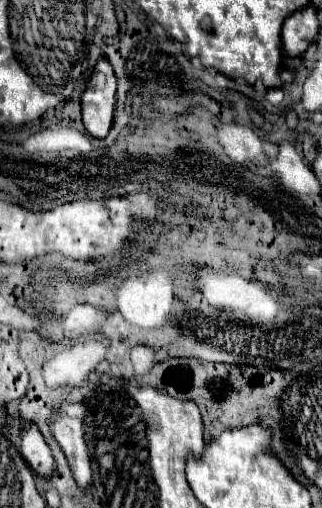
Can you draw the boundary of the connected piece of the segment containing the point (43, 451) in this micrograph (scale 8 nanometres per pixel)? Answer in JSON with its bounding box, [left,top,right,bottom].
[20,423,56,479]

